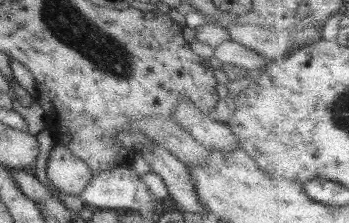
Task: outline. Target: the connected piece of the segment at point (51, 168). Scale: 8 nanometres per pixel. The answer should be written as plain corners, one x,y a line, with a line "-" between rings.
55,143
47,161
46,175
59,192
80,195
93,178
93,171
65,144

